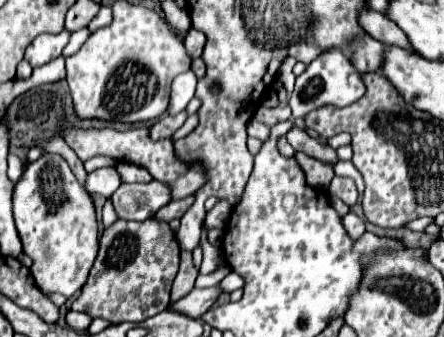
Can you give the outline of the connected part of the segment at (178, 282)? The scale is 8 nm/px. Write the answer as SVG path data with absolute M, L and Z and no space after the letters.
M181 252L181 266L179 266L179 272L173 280L173 288L171 288L171 302L187 296L191 290L193 290L193 284L195 284L195 278L197 278L197 268L193 266L193 260L191 260L191 252Z

